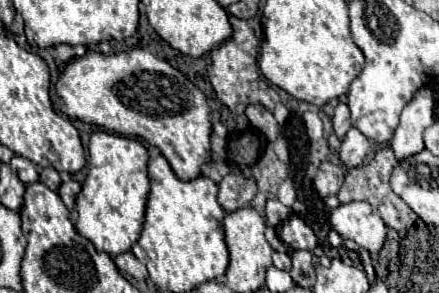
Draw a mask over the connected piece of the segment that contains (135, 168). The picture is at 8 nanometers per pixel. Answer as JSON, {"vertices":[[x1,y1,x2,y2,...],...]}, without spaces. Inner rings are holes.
{"vertices":[[95,131,89,141,89,171,83,183,83,189,77,197,77,211,79,219,75,223,75,229,87,237,97,251,105,251,111,257,125,253,133,247,133,243,139,239,139,233,143,229,145,221,145,205,149,197,149,173,147,173,147,159,149,151,139,139,129,139,105,131]]}

